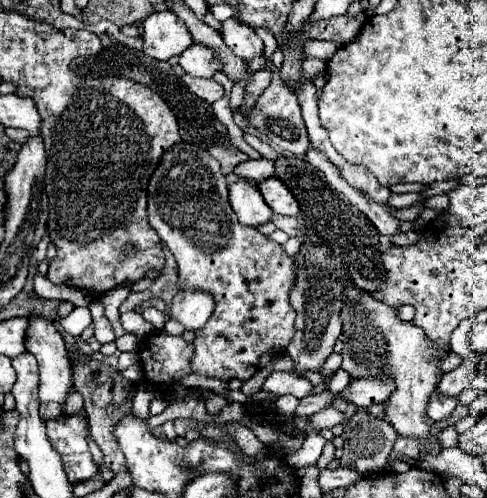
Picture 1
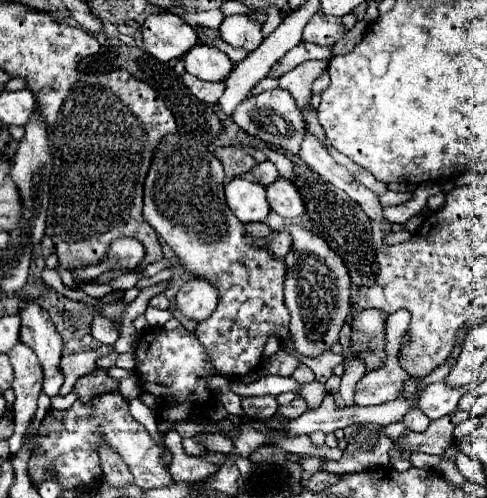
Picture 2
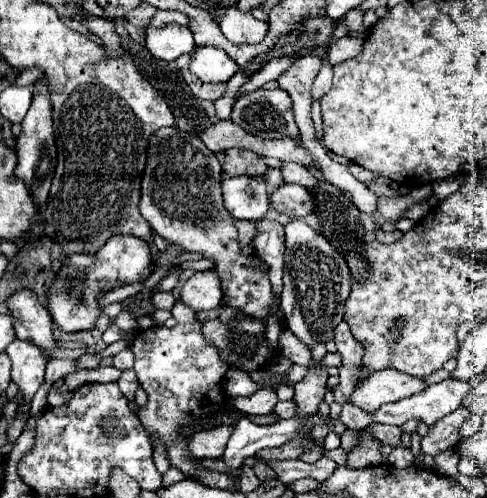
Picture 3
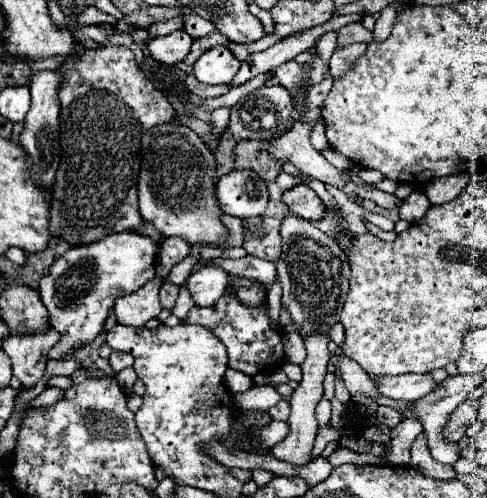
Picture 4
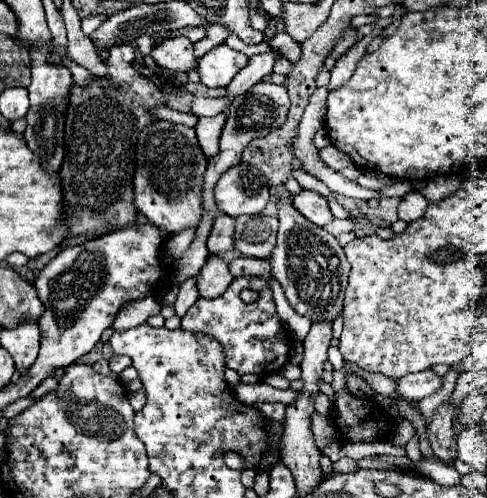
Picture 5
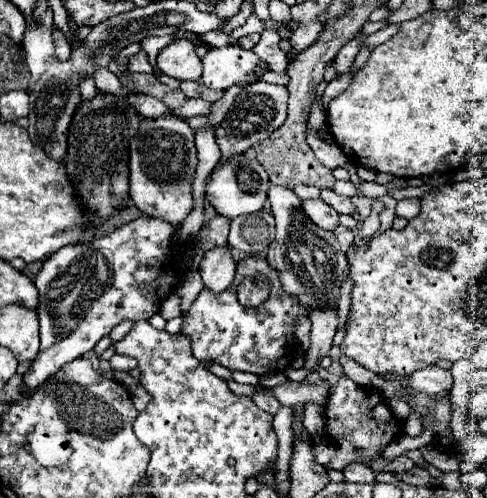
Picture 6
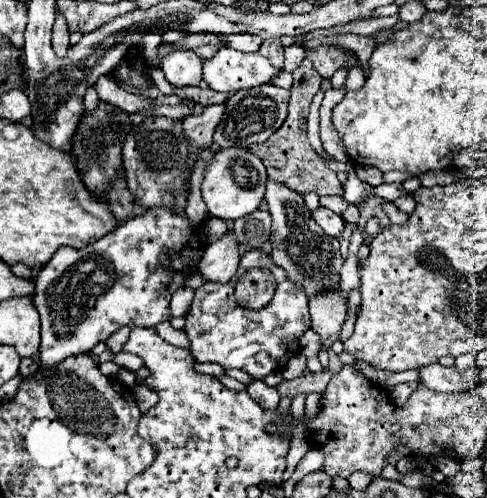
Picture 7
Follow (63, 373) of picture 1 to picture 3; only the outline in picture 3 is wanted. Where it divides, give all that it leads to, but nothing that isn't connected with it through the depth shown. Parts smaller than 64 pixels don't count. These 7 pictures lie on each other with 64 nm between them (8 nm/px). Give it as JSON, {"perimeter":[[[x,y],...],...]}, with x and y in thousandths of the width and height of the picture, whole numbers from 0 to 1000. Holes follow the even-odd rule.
{"perimeter":[[[37,582],[21,594],[16,618],[25,618],[33,675],[74,691],[94,711],[94,723],[107,723],[107,707],[115,703],[111,647],[103,627],[78,606],[74,590],[62,582]]]}

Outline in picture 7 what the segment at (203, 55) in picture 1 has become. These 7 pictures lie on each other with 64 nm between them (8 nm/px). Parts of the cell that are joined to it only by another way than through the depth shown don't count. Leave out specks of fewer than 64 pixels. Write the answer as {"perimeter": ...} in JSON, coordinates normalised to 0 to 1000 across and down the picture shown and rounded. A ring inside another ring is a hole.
{"perimeter":[[[452,96],[435,120],[419,120],[419,161],[435,181],[489,185],[554,165],[571,141],[534,108],[501,108],[480,96]]]}

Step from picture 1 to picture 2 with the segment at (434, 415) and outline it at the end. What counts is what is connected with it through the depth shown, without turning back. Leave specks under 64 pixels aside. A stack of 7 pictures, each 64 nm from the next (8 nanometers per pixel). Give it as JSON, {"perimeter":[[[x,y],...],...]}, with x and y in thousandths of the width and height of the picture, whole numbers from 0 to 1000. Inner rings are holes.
{"perimeter":[[[891,767],[879,771],[862,799],[858,799],[858,819],[883,839],[899,843],[908,835],[920,835],[940,819],[940,803],[949,791],[957,791],[965,779],[920,779],[912,767]]]}

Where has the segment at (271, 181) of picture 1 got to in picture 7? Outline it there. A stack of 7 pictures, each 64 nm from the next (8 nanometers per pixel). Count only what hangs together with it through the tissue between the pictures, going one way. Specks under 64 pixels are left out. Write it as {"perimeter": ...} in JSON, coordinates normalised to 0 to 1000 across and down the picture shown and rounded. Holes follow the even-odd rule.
{"perimeter":[[[653,414],[649,422],[637,422],[637,430],[641,430],[645,446],[649,446],[674,474],[698,478],[702,462],[706,462],[706,442],[702,442],[702,434],[694,434],[690,426],[682,426],[682,422],[665,418],[665,414]]]}

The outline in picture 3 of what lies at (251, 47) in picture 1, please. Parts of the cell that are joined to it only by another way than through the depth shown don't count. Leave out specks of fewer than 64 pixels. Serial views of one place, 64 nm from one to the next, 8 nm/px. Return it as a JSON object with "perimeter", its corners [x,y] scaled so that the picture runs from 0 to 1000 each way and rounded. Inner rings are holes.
{"perimeter":[[[468,16],[452,44],[452,60],[476,88],[530,88],[550,68],[550,48],[526,40],[517,28]]]}

